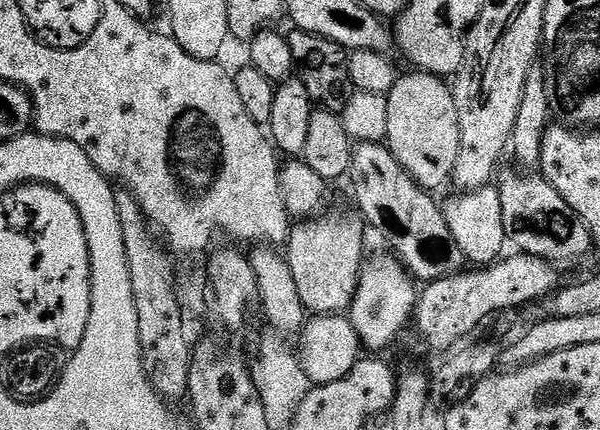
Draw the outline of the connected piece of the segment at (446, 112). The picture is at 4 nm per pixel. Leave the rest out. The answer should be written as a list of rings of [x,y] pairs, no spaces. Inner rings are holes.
[[[413,70],[410,74],[399,74],[396,85],[392,85],[388,101],[388,133],[385,146],[400,161],[400,165],[425,191],[438,193],[445,183],[454,178],[456,163],[460,157],[460,117],[456,117],[456,101],[451,84],[443,76],[429,75],[427,71]]]

